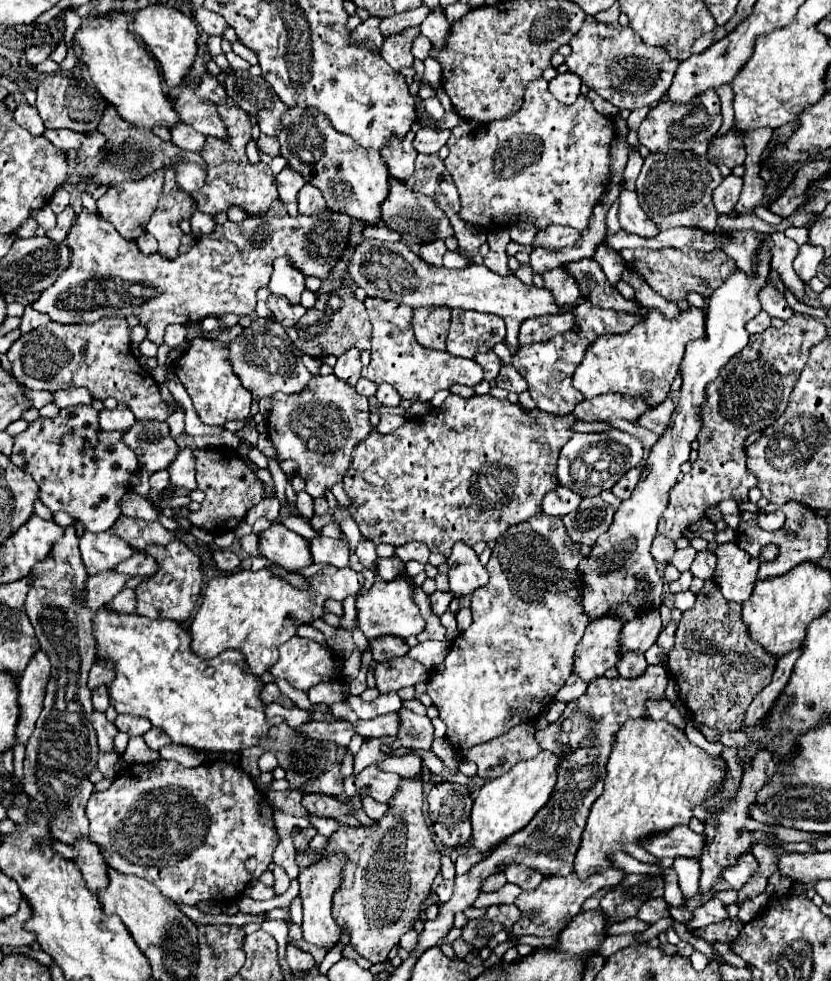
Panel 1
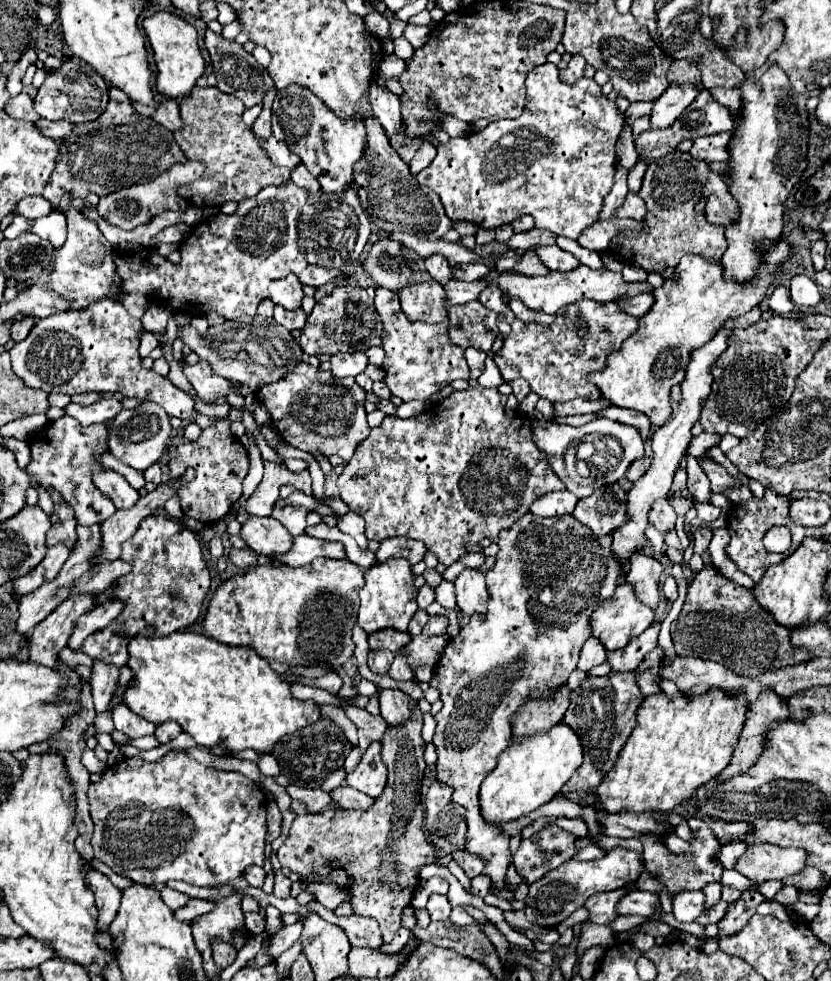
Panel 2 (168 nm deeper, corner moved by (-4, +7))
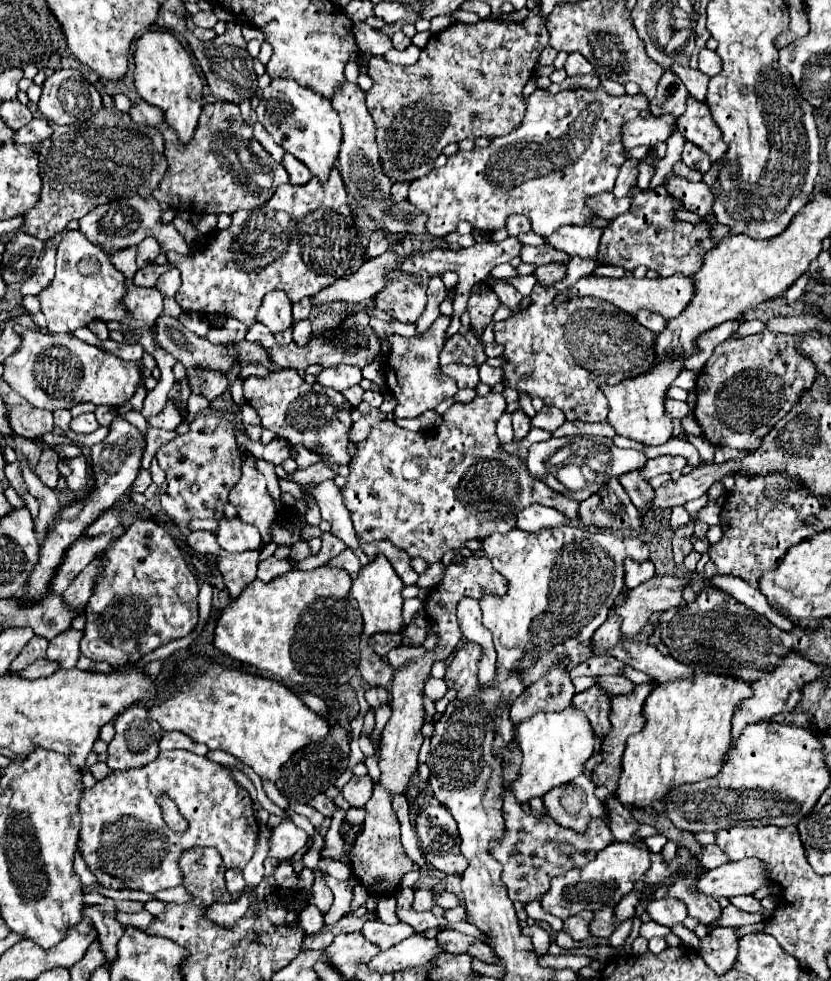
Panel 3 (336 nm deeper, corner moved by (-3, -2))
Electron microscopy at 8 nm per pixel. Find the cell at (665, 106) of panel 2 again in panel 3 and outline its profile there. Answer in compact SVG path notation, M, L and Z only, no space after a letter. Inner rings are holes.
M651 115L637 117L621 125L621 143L625 151L637 145L653 147L659 141L667 141L673 131L675 131L675 123L671 123L671 119L651 119Z

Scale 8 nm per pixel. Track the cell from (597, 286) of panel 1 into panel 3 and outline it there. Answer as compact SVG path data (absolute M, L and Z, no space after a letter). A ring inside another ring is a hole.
M641 311L639 315L635 315L635 319L637 319L643 327L651 329L653 333L661 333L661 331L667 327L667 319L663 319L661 315L651 315L649 311Z

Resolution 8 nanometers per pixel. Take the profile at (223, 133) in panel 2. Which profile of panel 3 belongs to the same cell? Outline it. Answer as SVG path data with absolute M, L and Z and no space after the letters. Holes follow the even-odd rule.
M217 101L217 103L211 103L211 105L203 105L203 111L201 111L201 117L199 117L199 125L195 129L195 135L193 135L193 141L189 145L181 145L177 141L177 137L171 135L171 127L165 127L163 135L165 135L165 157L167 157L167 163L169 163L169 169L167 169L167 175L161 179L161 183L157 185L157 189L151 193L159 203L165 203L169 205L173 211L177 213L191 213L191 215L203 215L203 213L215 213L215 215L221 215L221 213L227 213L227 215L233 215L235 211L239 209L255 209L255 207L261 207L271 195L273 191L282 184L289 182L289 175L282 164L274 164L271 168L272 187L271 189L261 189L261 193L257 191L249 191L243 183L237 181L237 169L239 169L239 163L237 165L231 165L229 161L239 161L235 155L235 151L239 151L239 145L249 145L249 141L253 141L253 137L249 133L243 131L245 129L245 123L241 119L241 113L239 113L239 107L235 103L223 103L223 101Z

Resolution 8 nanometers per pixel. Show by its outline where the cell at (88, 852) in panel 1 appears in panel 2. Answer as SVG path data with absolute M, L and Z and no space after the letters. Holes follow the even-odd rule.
M90 868L86 872L86 878L88 878L88 884L96 896L96 906L98 906L98 922L100 922L100 932L98 932L98 938L100 938L100 946L110 946L108 942L108 926L112 922L112 918L116 916L116 910L120 906L120 896L122 892L108 880L108 876L104 876L102 872Z

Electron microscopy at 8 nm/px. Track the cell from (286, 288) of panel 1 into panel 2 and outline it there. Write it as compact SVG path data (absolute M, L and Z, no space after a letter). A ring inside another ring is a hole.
M288 274L286 278L270 282L270 300L288 310L296 310L302 304L302 282L296 274Z

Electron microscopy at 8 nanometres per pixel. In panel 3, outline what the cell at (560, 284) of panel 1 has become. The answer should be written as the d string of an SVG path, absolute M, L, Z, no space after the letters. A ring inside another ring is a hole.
M523 245L521 247L521 259L525 263L537 263L537 265L545 265L545 263L567 263L569 257L563 255L563 251L551 247L551 245L541 245L541 247L531 247L531 245Z

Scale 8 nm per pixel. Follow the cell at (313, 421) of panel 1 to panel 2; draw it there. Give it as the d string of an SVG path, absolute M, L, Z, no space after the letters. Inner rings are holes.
M302 362L280 382L264 386L264 390L258 392L258 398L262 398L262 404L268 408L272 422L276 422L276 430L286 444L306 452L322 452L324 456L338 454L348 462L356 446L370 434L364 410L366 392L354 378L348 378L348 384L352 384L352 388L346 388L342 380L330 372Z

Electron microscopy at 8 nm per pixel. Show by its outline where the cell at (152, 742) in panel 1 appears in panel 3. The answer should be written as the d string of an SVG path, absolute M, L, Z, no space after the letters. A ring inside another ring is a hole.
M179 731L165 733L159 741L159 749L161 751L165 751L165 749L185 749L185 751L191 751L195 755L207 755L209 753L209 749L205 745L195 743L191 737L187 737L185 733L179 733Z

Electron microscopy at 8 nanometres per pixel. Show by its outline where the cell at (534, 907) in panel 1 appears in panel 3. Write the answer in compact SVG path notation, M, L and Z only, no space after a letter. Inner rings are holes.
M611 843L601 849L593 861L583 867L573 867L565 875L551 881L551 889L541 897L545 911L559 919L577 915L579 911L597 911L603 907L615 907L623 895L627 895L637 879L651 867L649 849L645 843Z

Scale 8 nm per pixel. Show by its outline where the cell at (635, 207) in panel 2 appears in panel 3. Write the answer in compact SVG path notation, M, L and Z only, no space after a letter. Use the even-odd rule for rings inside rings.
M597 193L597 195L591 195L585 199L585 205L595 213L599 215L601 219L615 219L619 215L623 215L629 207L631 207L631 199L629 197L623 197L623 199L617 199L613 193Z

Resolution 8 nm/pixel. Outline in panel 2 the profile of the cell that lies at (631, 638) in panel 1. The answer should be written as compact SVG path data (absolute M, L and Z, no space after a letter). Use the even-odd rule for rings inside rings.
M632 554L630 570L626 574L626 582L634 586L636 598L644 602L648 608L656 610L660 604L658 578L662 574L662 564L646 554Z

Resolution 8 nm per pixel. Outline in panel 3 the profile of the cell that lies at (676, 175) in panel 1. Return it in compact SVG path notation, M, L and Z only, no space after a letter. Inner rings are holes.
M659 185L655 189L639 191L631 197L631 209L623 213L621 217L613 219L601 235L599 263L605 265L617 265L625 271L635 271L635 267L645 265L651 271L659 273L661 277L669 277L675 273L693 275L703 265L703 255L711 251L717 241L709 237L707 225L691 225L691 223L675 223L673 211L681 209L681 203L677 199L671 199L667 195L665 187Z

